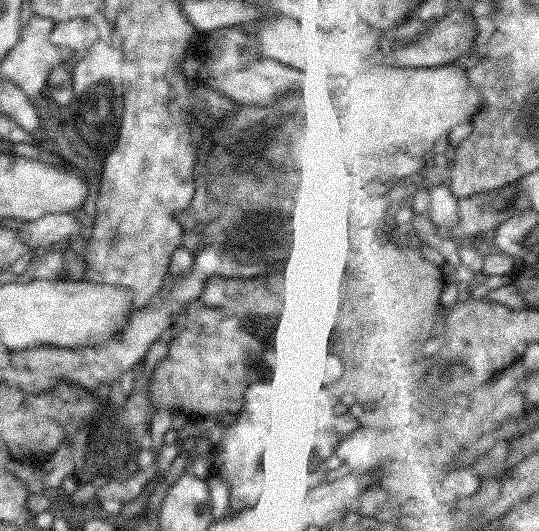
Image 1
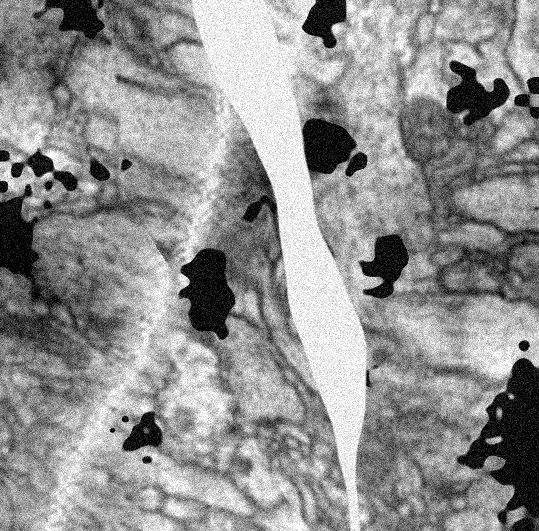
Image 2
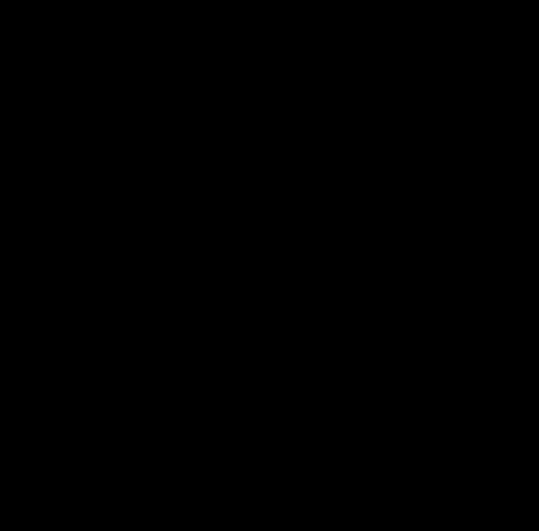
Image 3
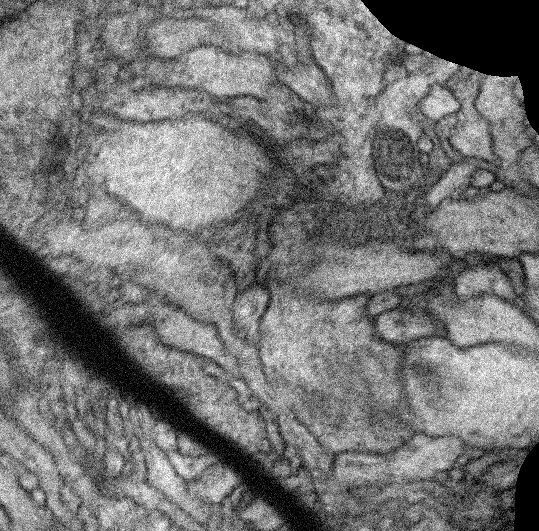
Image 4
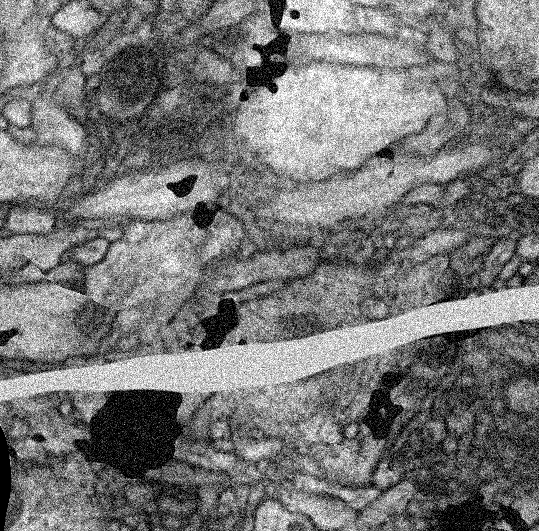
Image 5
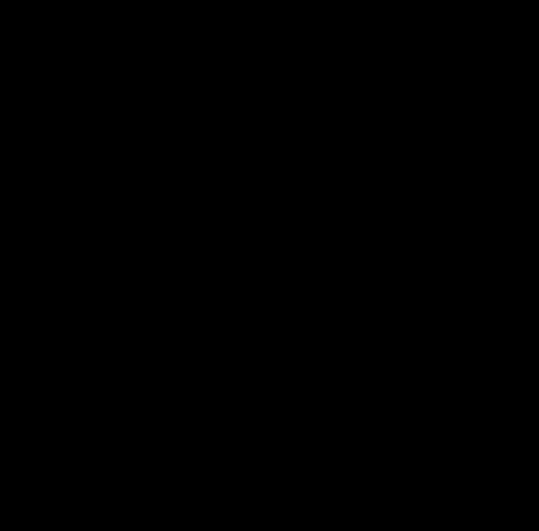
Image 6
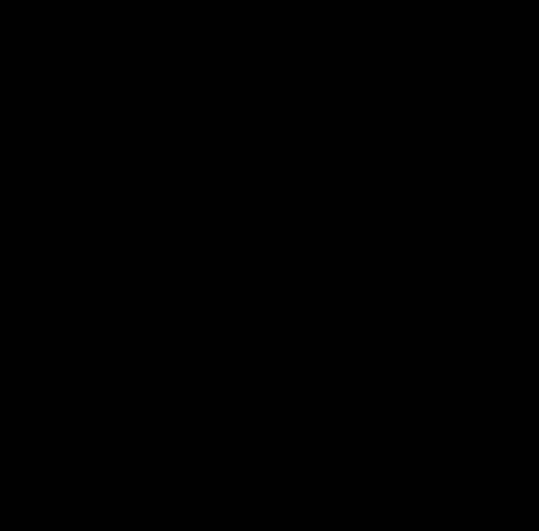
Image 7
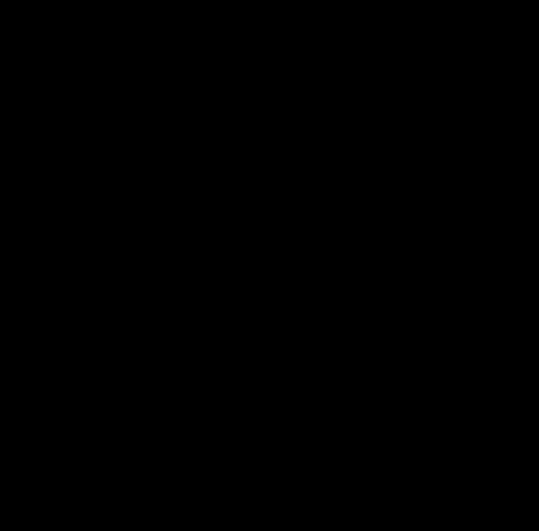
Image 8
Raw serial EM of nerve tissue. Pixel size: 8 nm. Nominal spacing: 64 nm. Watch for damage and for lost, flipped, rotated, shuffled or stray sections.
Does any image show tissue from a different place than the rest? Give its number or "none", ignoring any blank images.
none

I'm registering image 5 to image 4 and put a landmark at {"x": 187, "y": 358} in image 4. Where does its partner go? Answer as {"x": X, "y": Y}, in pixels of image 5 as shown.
{"x": 288, "y": 286}

